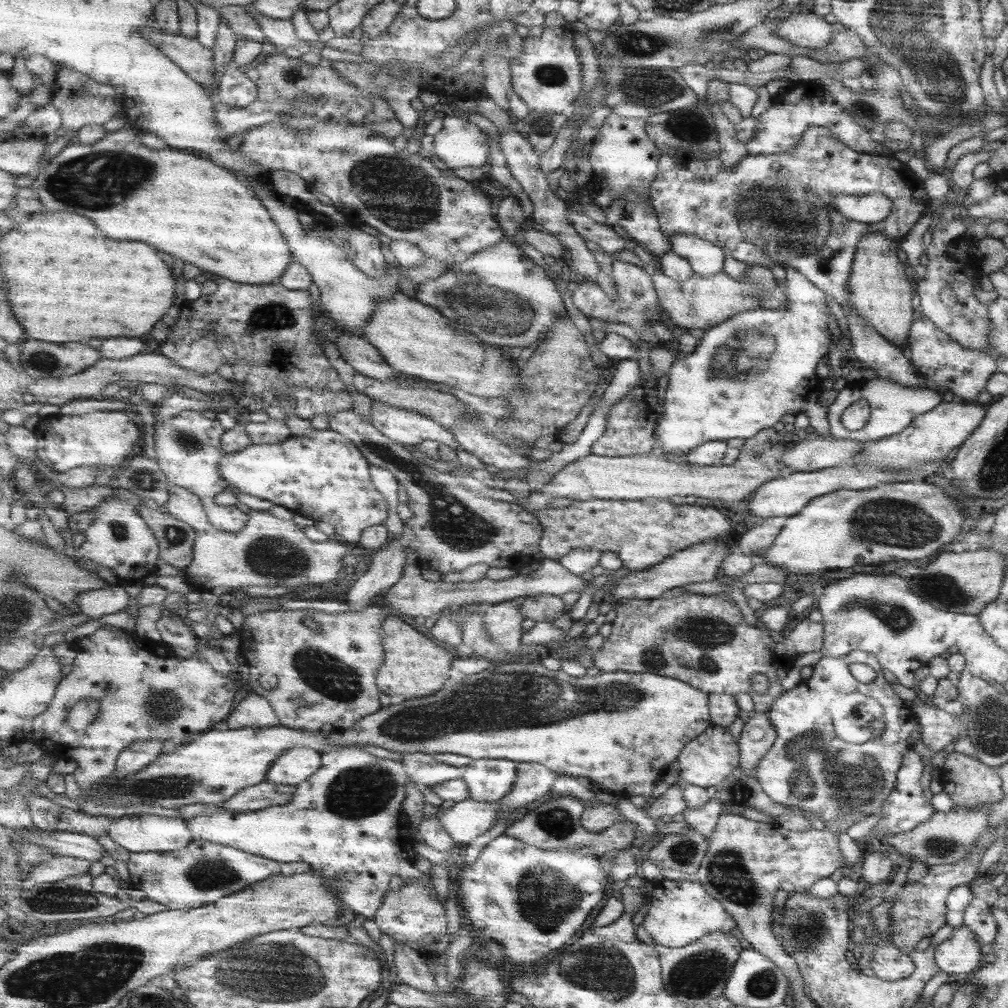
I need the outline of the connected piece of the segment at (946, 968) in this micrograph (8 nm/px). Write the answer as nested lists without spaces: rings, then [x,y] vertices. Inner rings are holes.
[[[957,926],[935,950],[935,966],[945,974],[969,974],[983,966],[981,944],[969,926]]]

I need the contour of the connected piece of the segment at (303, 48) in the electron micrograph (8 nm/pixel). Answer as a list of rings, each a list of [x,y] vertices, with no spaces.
[[[253,10],[253,14],[255,14],[255,18],[259,18],[259,24],[263,24],[267,44],[273,44],[279,50],[289,48],[289,50],[297,50],[301,56],[305,56],[305,54],[319,54],[321,56],[321,50],[327,46],[321,40],[317,40],[317,42],[303,40],[297,34],[297,26],[293,20],[275,20],[275,18],[269,18],[257,10]]]

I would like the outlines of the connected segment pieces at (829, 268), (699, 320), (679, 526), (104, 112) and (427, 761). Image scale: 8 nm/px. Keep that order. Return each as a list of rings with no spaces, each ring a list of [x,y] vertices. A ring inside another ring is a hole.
[[[813,126],[807,128],[807,132],[801,134],[799,142],[779,154],[747,154],[743,160],[739,160],[731,168],[723,168],[721,174],[717,176],[705,176],[705,174],[695,174],[693,170],[669,170],[669,172],[659,172],[655,182],[651,184],[649,190],[649,200],[655,206],[659,214],[659,224],[667,232],[671,240],[677,236],[697,236],[705,238],[725,250],[727,256],[733,256],[735,260],[743,260],[745,264],[755,264],[763,268],[775,268],[783,266],[787,270],[797,270],[803,274],[813,286],[817,286],[827,298],[837,302],[847,318],[847,330],[851,342],[845,342],[851,346],[855,358],[877,372],[879,378],[895,380],[901,386],[911,386],[911,388],[927,388],[925,378],[917,374],[917,370],[911,366],[905,348],[897,348],[893,342],[887,342],[875,330],[869,328],[869,322],[863,316],[857,316],[851,310],[851,300],[847,294],[847,280],[851,274],[851,264],[855,258],[857,242],[867,236],[871,230],[881,230],[887,232],[891,240],[903,240],[917,218],[929,208],[929,202],[923,192],[923,182],[915,178],[915,174],[907,168],[907,164],[895,160],[895,156],[873,156],[873,154],[861,154],[857,150],[851,150],[843,142],[839,142],[837,136],[831,136],[827,128]],[[869,194],[879,194],[881,198],[887,198],[891,202],[891,212],[885,220],[881,222],[853,222],[847,220],[843,214],[839,214],[833,206],[833,198],[839,196],[869,196]]]
[[[657,272],[655,276],[655,288],[659,290],[659,302],[663,306],[663,312],[669,314],[669,318],[673,320],[673,324],[677,328],[683,330],[707,330],[719,326],[721,322],[725,322],[727,318],[745,312],[745,310],[755,310],[761,308],[759,306],[759,292],[753,286],[747,284],[739,284],[733,282],[727,274],[715,274],[711,278],[703,278],[703,276],[693,276],[687,282],[677,282],[673,278],[669,278],[663,272]]]
[[[645,498],[645,500],[637,500],[637,502],[615,502],[615,500],[589,500],[589,502],[571,502],[567,508],[561,508],[559,512],[553,514],[537,514],[539,524],[543,526],[543,534],[539,540],[541,546],[541,554],[547,560],[559,562],[563,556],[567,556],[571,550],[577,548],[595,548],[603,554],[613,552],[621,558],[625,572],[643,572],[649,570],[653,566],[659,566],[661,562],[669,560],[673,554],[691,550],[699,544],[711,544],[717,540],[723,540],[723,536],[727,534],[727,530],[733,526],[729,526],[727,518],[723,516],[723,512],[719,512],[717,508],[709,508],[709,506],[675,506],[671,500],[663,500],[663,498]]]
[[[59,68],[59,76],[55,80],[51,80],[51,84],[59,90],[55,92],[53,96],[53,104],[57,106],[61,118],[63,118],[63,126],[59,130],[61,136],[69,136],[69,134],[75,134],[79,130],[83,130],[85,126],[89,124],[97,124],[97,126],[103,126],[107,124],[113,116],[119,116],[119,112],[125,112],[125,108],[117,102],[123,102],[123,98],[115,92],[113,86],[103,86],[103,84],[97,84],[95,80],[91,80],[89,76],[81,76],[77,74],[75,70],[61,70]]]
[[[425,752],[403,754],[401,764],[405,766],[411,782],[419,784],[421,788],[433,788],[437,784],[463,780],[463,776],[467,772],[467,768],[437,762],[431,754],[425,754]]]

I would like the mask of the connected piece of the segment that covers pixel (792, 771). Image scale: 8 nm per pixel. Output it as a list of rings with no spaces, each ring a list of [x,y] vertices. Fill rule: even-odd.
[[[863,650],[859,652],[849,652],[843,658],[821,658],[815,666],[813,672],[807,680],[801,680],[799,686],[783,692],[773,704],[771,708],[765,712],[773,730],[775,730],[775,742],[773,746],[759,758],[757,768],[755,768],[755,780],[761,784],[761,790],[777,804],[791,808],[791,810],[803,810],[803,812],[811,812],[813,816],[821,818],[823,822],[831,822],[837,818],[849,818],[853,824],[861,822],[863,816],[871,816],[879,810],[879,806],[885,802],[885,798],[889,796],[891,788],[895,786],[895,778],[897,778],[897,770],[901,768],[901,760],[905,754],[909,754],[909,750],[913,748],[913,744],[917,740],[921,740],[921,728],[919,722],[915,718],[915,714],[911,712],[911,708],[907,708],[905,702],[901,702],[893,690],[891,684],[887,684],[883,680],[883,670],[877,664],[877,658],[873,654],[867,654]],[[851,664],[865,664],[869,668],[873,668],[873,672],[877,674],[873,682],[869,684],[859,684],[857,680],[853,680],[853,676],[849,674],[849,666]],[[849,692],[859,692],[863,696],[873,698],[881,708],[883,708],[883,732],[881,736],[875,736],[863,744],[845,744],[841,742],[837,736],[833,736],[831,724],[827,720],[827,704],[833,700],[833,696],[837,694],[849,694]]]

